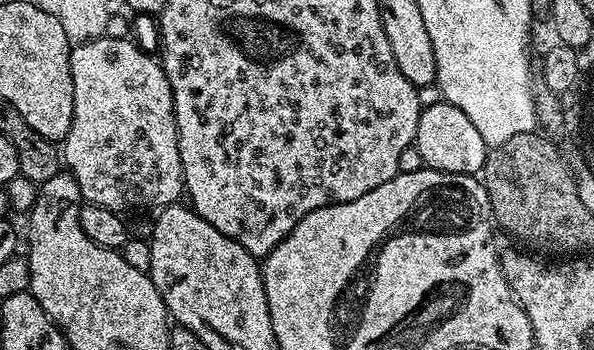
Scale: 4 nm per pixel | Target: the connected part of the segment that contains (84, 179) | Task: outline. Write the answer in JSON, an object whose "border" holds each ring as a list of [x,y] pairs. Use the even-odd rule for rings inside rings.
{"border":[[[101,35],[78,43],[70,51],[75,114],[71,118],[71,130],[67,130],[63,141],[63,164],[68,175],[75,178],[82,201],[107,206],[107,210],[122,214],[128,213],[128,208],[168,208],[178,203],[185,192],[171,82],[167,82],[160,59],[156,55],[148,56],[132,42],[129,38],[116,40]]]}

